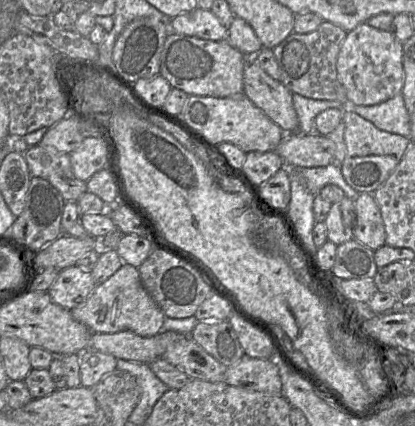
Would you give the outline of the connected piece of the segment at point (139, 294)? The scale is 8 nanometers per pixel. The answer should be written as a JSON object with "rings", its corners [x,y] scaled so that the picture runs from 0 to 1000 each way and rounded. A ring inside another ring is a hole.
{"rings":[[[308,617],[253,662],[231,669],[217,695],[169,732],[224,782],[316,777],[342,791],[366,791],[390,777],[398,751],[395,735],[347,676],[333,629]]]}

